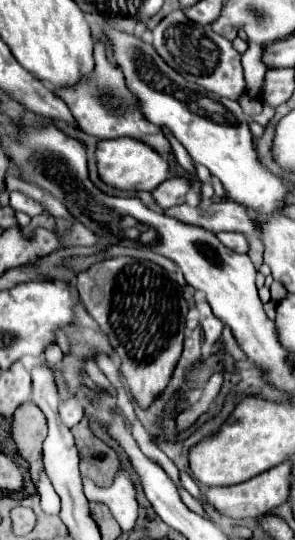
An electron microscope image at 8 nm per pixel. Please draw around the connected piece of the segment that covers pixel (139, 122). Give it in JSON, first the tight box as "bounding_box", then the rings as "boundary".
{"bounding_box":[56,41,174,159],"boundary":[[[98,41],[94,45],[94,59],[96,59],[96,69],[84,83],[80,83],[76,89],[56,91],[56,95],[60,95],[64,99],[64,103],[68,103],[78,125],[88,135],[94,135],[98,139],[130,137],[130,139],[138,139],[138,141],[146,143],[148,147],[152,147],[166,159],[174,157],[170,141],[164,137],[164,133],[158,127],[152,127],[152,123],[144,123],[144,119],[140,119],[140,111],[136,111],[136,99],[132,99],[132,93],[126,89],[124,75],[122,75],[120,67],[112,65],[106,59],[106,43],[104,41]]]}

